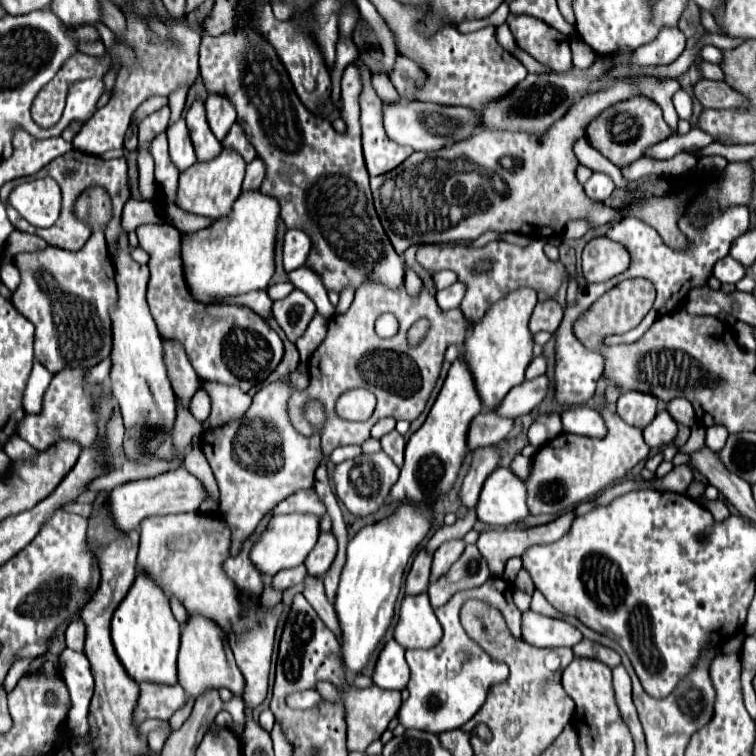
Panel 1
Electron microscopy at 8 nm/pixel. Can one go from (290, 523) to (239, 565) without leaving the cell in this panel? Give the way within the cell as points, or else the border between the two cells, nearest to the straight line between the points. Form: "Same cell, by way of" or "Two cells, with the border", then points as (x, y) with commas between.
Two cells, with the border (261, 575), (260, 570), (256, 568), (256, 565), (250, 558), (250, 552), (254, 544), (260, 540), (262, 534), (266, 531), (273, 515)

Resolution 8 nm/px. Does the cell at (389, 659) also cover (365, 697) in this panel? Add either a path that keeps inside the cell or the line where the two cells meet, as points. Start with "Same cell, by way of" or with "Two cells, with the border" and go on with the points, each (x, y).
Two cells, with the border (374, 685), (379, 686), (380, 688), (400, 691)

